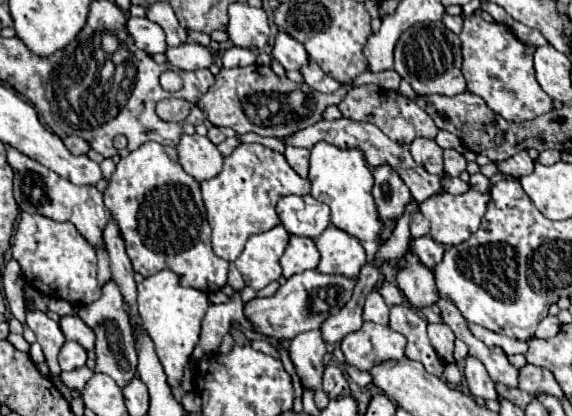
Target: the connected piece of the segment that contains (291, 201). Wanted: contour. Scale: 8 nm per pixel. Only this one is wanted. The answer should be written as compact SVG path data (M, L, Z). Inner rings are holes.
M284 196L276 212L282 226L296 236L316 240L330 224L330 208L312 196Z

